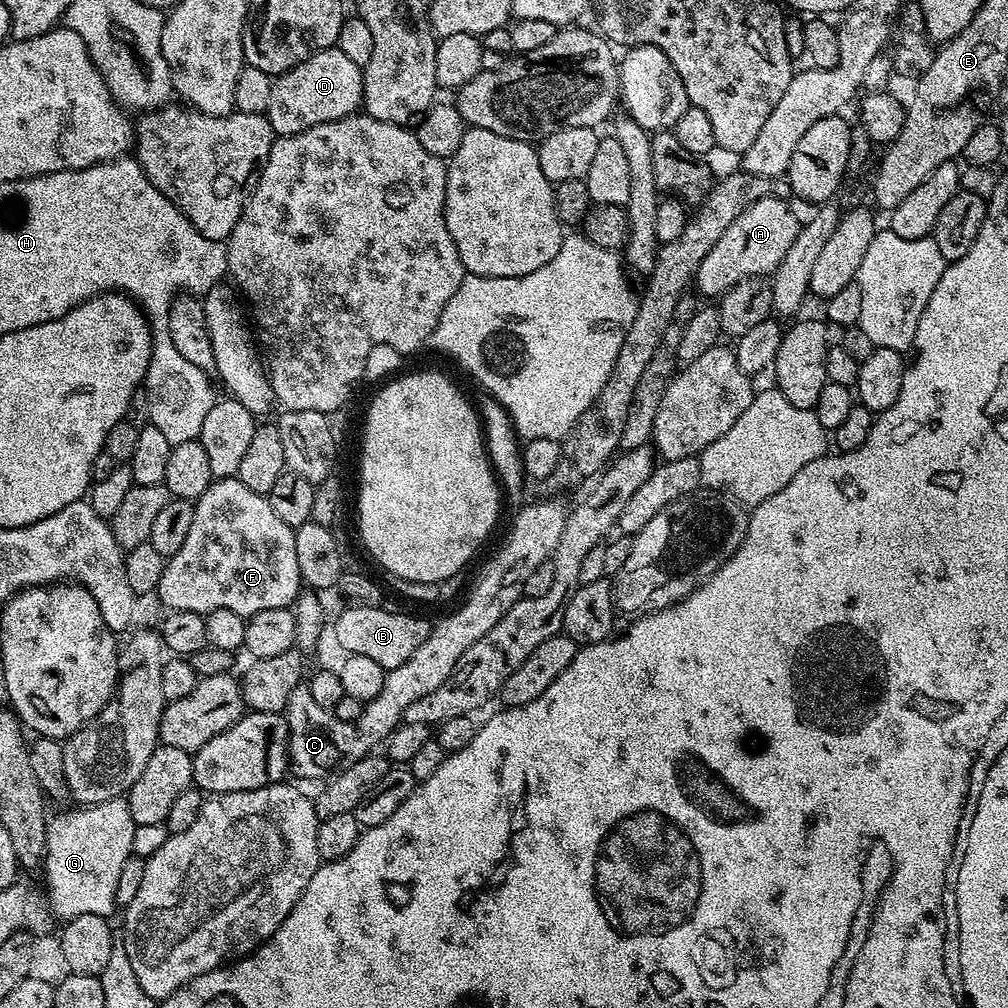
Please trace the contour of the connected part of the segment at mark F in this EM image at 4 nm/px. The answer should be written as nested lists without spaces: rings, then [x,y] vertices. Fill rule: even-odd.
[[[227,476],[221,480],[213,479],[212,485],[194,501],[194,523],[190,525],[190,530],[186,534],[186,542],[182,542],[182,550],[178,550],[178,554],[167,557],[162,570],[162,578],[158,582],[154,596],[155,599],[158,598],[165,604],[165,609],[174,612],[190,610],[207,614],[214,610],[234,610],[234,614],[247,618],[262,610],[278,610],[289,607],[296,603],[296,597],[301,595],[301,592],[302,581],[298,570],[298,553],[294,550],[294,529],[286,522],[282,522],[282,518],[278,518],[278,514],[274,514],[274,506],[270,506],[267,496],[250,490],[250,486],[244,485],[235,476]]]

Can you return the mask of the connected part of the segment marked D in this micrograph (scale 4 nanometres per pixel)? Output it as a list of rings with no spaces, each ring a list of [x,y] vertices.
[[[338,47],[313,52],[298,66],[275,77],[270,90],[270,106],[266,113],[276,136],[298,134],[322,122],[341,120],[353,115],[364,99],[364,74],[362,69]]]

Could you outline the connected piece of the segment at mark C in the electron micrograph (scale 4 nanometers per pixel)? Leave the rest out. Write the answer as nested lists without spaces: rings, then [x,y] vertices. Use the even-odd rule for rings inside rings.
[[[548,499],[552,500],[544,500],[541,504],[525,503],[515,513],[517,516],[512,520],[508,541],[501,546],[500,553],[489,562],[484,577],[473,586],[468,601],[457,612],[450,613],[445,620],[440,620],[437,624],[433,623],[426,642],[422,642],[422,646],[418,646],[418,650],[414,650],[410,659],[402,662],[402,666],[391,669],[385,675],[382,690],[374,699],[365,703],[362,714],[356,723],[338,722],[338,718],[332,715],[329,709],[318,706],[318,702],[314,702],[314,698],[310,698],[310,690],[307,686],[301,686],[292,691],[288,699],[286,719],[288,722],[288,763],[293,773],[297,772],[298,775],[305,776],[308,780],[316,780],[319,776],[327,777],[337,770],[349,768],[363,756],[369,755],[375,749],[372,748],[375,744],[383,745],[387,741],[388,735],[403,721],[404,711],[406,706],[410,706],[410,702],[418,702],[418,698],[426,698],[434,690],[438,690],[438,686],[442,686],[442,682],[446,682],[446,678],[450,678],[458,658],[462,658],[462,654],[466,654],[466,650],[470,650],[470,646],[474,646],[474,642],[478,642],[478,638],[482,638],[482,634],[489,632],[524,596],[526,578],[530,578],[530,574],[534,574],[534,570],[538,570],[538,566],[542,566],[542,562],[551,560],[554,550],[558,546],[558,538],[562,538],[562,526],[566,526],[569,509],[566,504],[564,508],[563,502],[560,501],[563,499]]]

